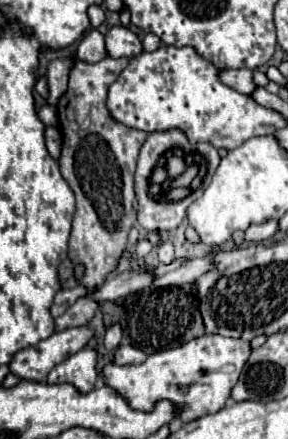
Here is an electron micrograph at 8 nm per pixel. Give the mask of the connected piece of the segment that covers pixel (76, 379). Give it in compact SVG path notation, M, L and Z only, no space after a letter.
M89 347L77 351L47 375L49 385L71 383L79 393L89 393L97 385L97 353Z

